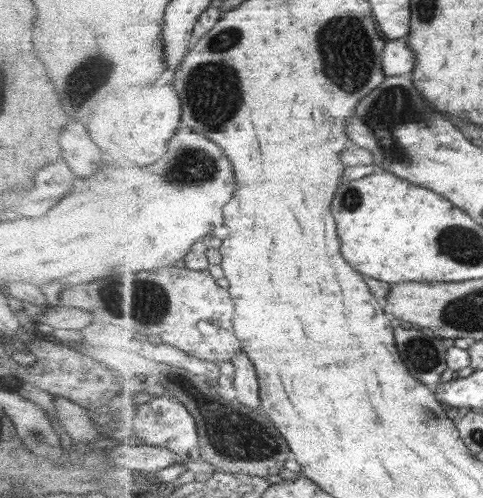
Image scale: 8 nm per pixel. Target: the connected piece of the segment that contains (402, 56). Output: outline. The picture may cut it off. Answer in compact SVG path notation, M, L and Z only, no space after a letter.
M407 38L389 40L383 54L383 71L389 75L411 75L417 66L417 54Z

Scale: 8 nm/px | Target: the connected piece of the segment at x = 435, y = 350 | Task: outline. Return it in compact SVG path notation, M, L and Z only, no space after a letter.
M401 328L394 329L395 338L398 343L398 350L402 355L407 368L421 382L435 388L441 382L441 374L448 368L446 356L448 348L443 345L443 339L436 335L431 329L415 330Z

